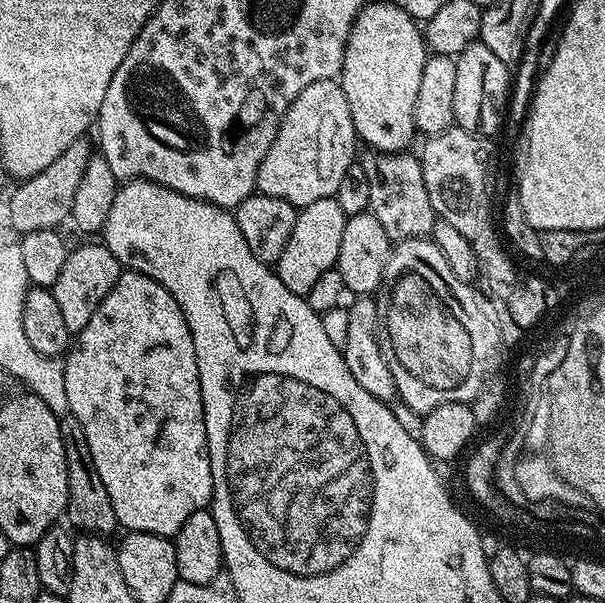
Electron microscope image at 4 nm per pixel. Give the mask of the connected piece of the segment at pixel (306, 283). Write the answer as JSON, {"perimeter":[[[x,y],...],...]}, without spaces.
{"perimeter":[[[318,198],[318,202],[310,202],[310,206],[297,211],[294,230],[290,230],[290,238],[286,238],[286,246],[274,265],[275,274],[282,278],[286,290],[307,297],[314,282],[318,282],[326,270],[335,268],[338,249],[342,247],[342,230],[346,230],[347,221],[348,217],[335,198]]]}

